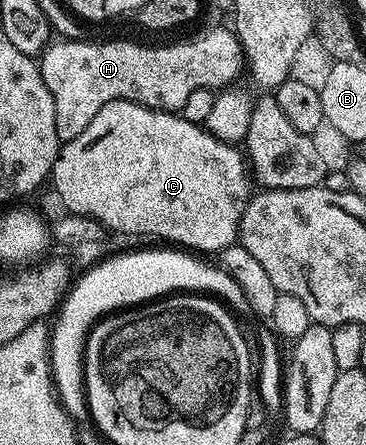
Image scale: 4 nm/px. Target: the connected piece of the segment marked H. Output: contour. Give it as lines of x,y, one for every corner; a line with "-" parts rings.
213,27
202,33
198,39
190,43
173,43
170,47
144,47
141,43
124,43
117,39
114,43
87,43
80,39
65,39
64,41
50,42
49,46
39,56
41,76
55,101
55,133
62,144
67,144
87,125
91,125
91,117
103,109
111,101
126,99
149,107
152,111
180,112
190,93
195,89
212,87
224,89
238,82
237,78
243,75
247,64
241,43
232,30
225,27

